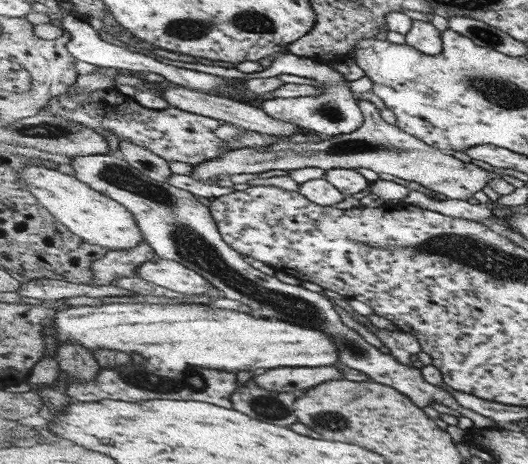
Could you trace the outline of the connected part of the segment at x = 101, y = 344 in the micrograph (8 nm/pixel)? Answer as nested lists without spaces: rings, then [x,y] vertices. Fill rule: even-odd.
[[[122,304],[71,306],[56,313],[60,344],[78,340],[90,350],[112,348],[146,358],[186,358],[188,364],[216,370],[258,370],[278,366],[330,366],[338,362],[336,346],[324,334],[296,324],[252,318],[236,310],[212,310],[188,304]]]

